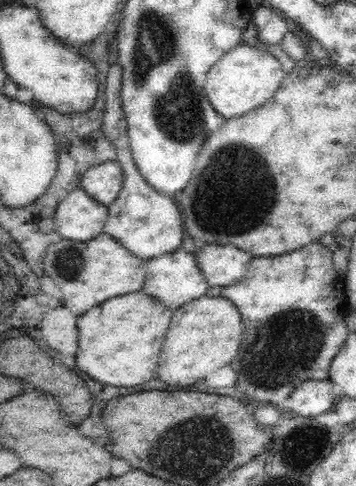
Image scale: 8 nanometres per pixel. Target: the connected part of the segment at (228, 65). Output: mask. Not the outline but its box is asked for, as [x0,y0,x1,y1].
[205,41,285,119]

